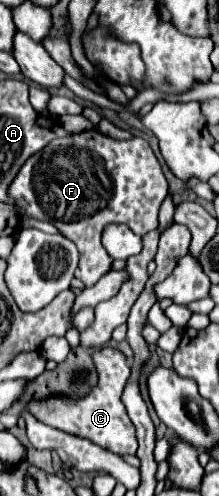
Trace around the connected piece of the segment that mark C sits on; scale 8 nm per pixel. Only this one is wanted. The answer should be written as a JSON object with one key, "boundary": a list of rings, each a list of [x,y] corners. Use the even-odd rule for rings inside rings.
{"boundary":[[[104,346],[94,352],[94,362],[96,362],[96,368],[100,370],[100,382],[98,382],[96,390],[92,390],[92,394],[88,394],[88,398],[80,398],[80,400],[48,398],[44,402],[28,404],[28,410],[40,422],[44,422],[52,428],[58,428],[62,432],[86,438],[104,450],[110,450],[120,456],[136,454],[138,442],[136,442],[136,434],[134,434],[134,424],[130,422],[126,408],[122,404],[122,392],[124,392],[124,386],[130,378],[128,360],[118,350]]]}

